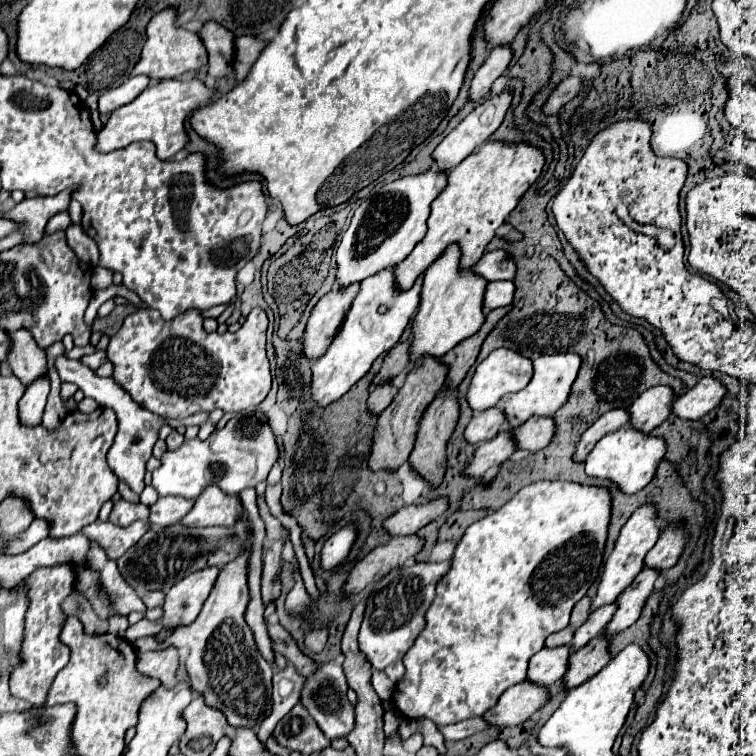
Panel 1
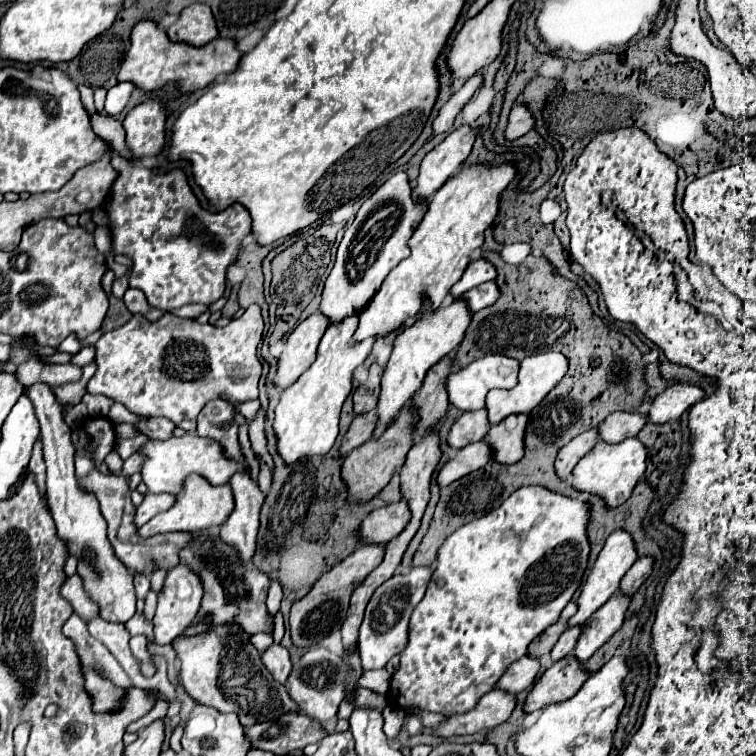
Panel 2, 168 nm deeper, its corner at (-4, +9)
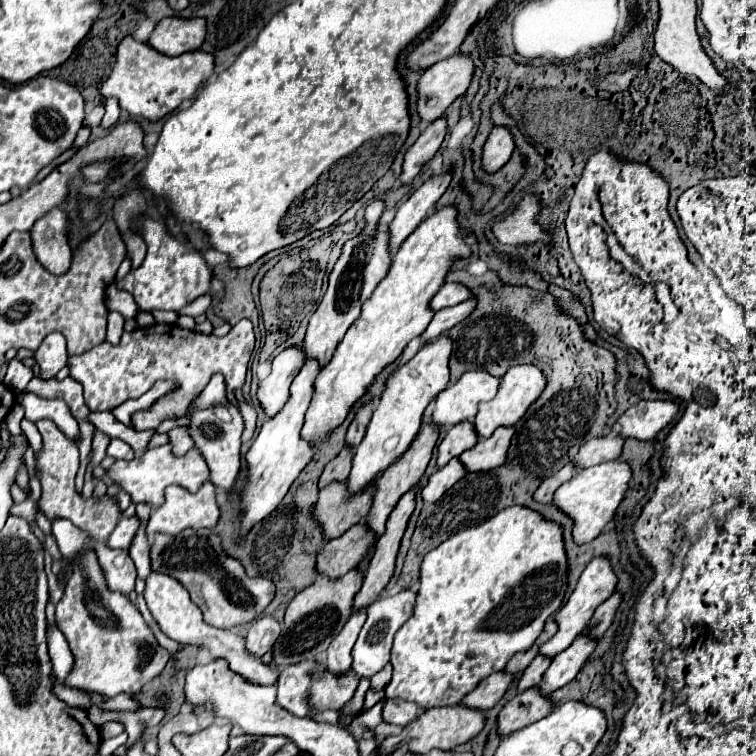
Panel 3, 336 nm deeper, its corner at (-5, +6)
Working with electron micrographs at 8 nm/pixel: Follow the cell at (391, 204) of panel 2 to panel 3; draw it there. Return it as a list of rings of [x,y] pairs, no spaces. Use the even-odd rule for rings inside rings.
[[[376,198],[366,206],[364,228],[342,246],[342,256],[338,258],[338,262],[330,274],[328,292],[324,294],[318,310],[310,318],[308,332],[306,332],[302,346],[306,350],[306,358],[318,358],[318,362],[322,362],[322,366],[326,366],[330,362],[330,358],[332,358],[336,346],[340,344],[340,340],[344,338],[346,330],[360,318],[364,302],[372,296],[372,292],[376,290],[380,280],[386,278],[386,274],[392,266],[392,250],[388,246],[390,230],[386,228],[386,232],[382,236],[376,236],[384,208],[386,208],[384,198]]]

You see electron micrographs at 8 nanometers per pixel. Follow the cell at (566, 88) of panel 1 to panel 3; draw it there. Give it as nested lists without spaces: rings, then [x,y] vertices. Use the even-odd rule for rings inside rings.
[[[494,126],[494,130],[490,132],[486,144],[484,144],[484,168],[488,172],[496,172],[500,170],[512,156],[516,144],[514,144],[514,136],[508,132],[508,128],[504,126]]]

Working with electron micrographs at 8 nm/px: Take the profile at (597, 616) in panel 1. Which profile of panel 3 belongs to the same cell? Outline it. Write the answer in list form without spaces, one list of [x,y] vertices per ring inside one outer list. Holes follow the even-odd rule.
[[[536,656],[530,666],[524,670],[522,678],[518,680],[518,690],[526,690],[532,688],[540,682],[540,678],[544,676],[544,672],[548,670],[548,666],[552,664],[552,658],[544,658],[544,656]]]

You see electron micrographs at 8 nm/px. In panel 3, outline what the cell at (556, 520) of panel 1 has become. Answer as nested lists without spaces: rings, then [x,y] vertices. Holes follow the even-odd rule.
[[[510,506],[488,522],[452,534],[424,556],[420,588],[412,618],[396,632],[392,648],[394,674],[386,698],[416,702],[422,710],[434,706],[456,706],[480,680],[504,670],[508,658],[528,650],[542,634],[546,620],[560,610],[568,588],[568,556],[562,526],[544,518],[528,506]]]

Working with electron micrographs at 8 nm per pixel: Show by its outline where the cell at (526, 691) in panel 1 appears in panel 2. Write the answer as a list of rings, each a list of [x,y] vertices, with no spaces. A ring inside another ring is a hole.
[[[493,689],[479,703],[475,709],[463,715],[451,715],[439,727],[433,727],[435,737],[457,737],[457,735],[473,735],[479,731],[489,731],[501,723],[505,723],[515,709],[515,697],[511,693]]]

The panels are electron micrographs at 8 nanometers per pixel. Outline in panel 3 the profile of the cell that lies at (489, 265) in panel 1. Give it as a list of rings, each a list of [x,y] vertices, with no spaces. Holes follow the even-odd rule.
[[[450,282],[438,290],[436,298],[432,298],[432,308],[442,310],[446,306],[456,306],[456,304],[468,300],[470,296],[472,296],[472,290],[468,286],[458,284],[458,282]]]

